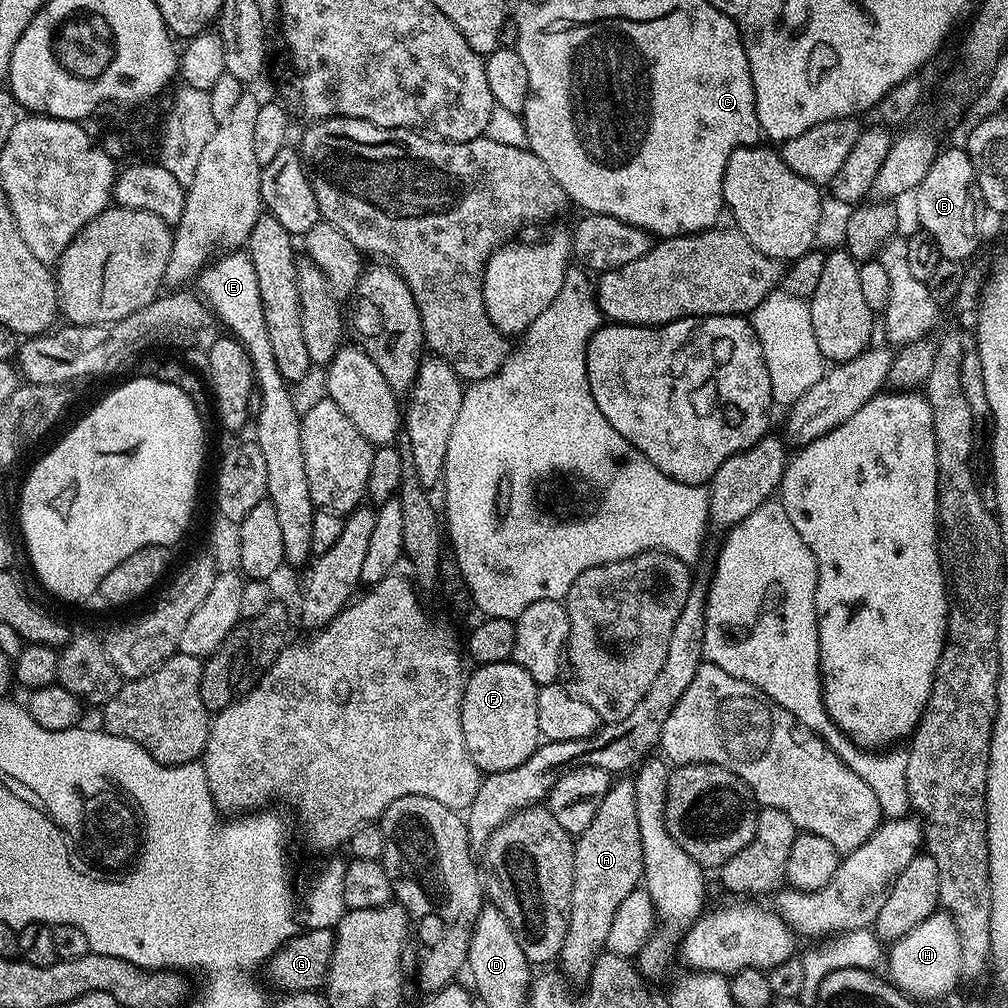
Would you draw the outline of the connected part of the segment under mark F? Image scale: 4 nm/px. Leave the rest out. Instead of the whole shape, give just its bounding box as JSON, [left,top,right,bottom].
[462,662,542,773]

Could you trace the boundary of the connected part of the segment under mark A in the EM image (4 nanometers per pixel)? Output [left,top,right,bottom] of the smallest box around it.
[558,778,644,985]

